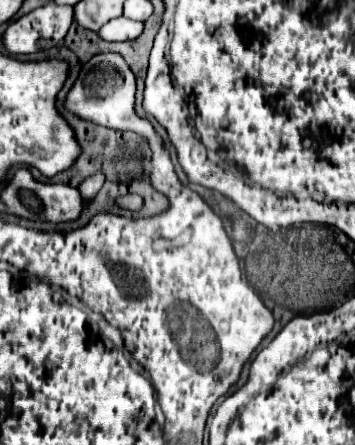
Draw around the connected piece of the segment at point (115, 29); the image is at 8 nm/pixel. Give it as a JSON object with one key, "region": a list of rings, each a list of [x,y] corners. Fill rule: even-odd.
{"region":[[[120,16],[120,18],[114,18],[108,24],[104,24],[102,30],[98,32],[98,36],[108,42],[124,42],[124,40],[136,40],[142,30],[144,30],[144,22],[128,20],[128,18]]]}

